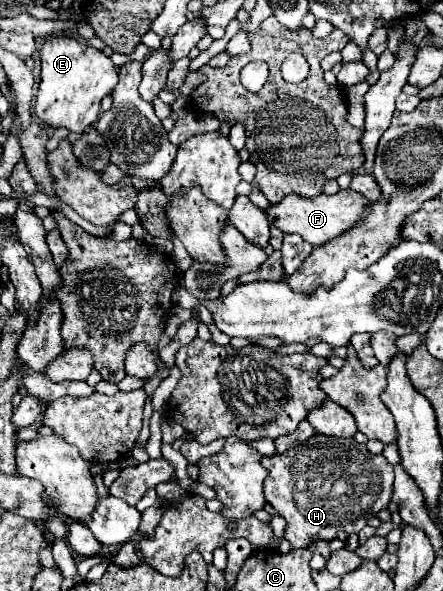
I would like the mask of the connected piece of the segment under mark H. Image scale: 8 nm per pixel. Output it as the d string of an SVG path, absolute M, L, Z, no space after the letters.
M314 435L292 451L264 457L262 465L268 469L266 501L286 519L286 539L292 547L308 547L314 539L330 541L340 531L358 533L392 499L394 467L354 439Z

